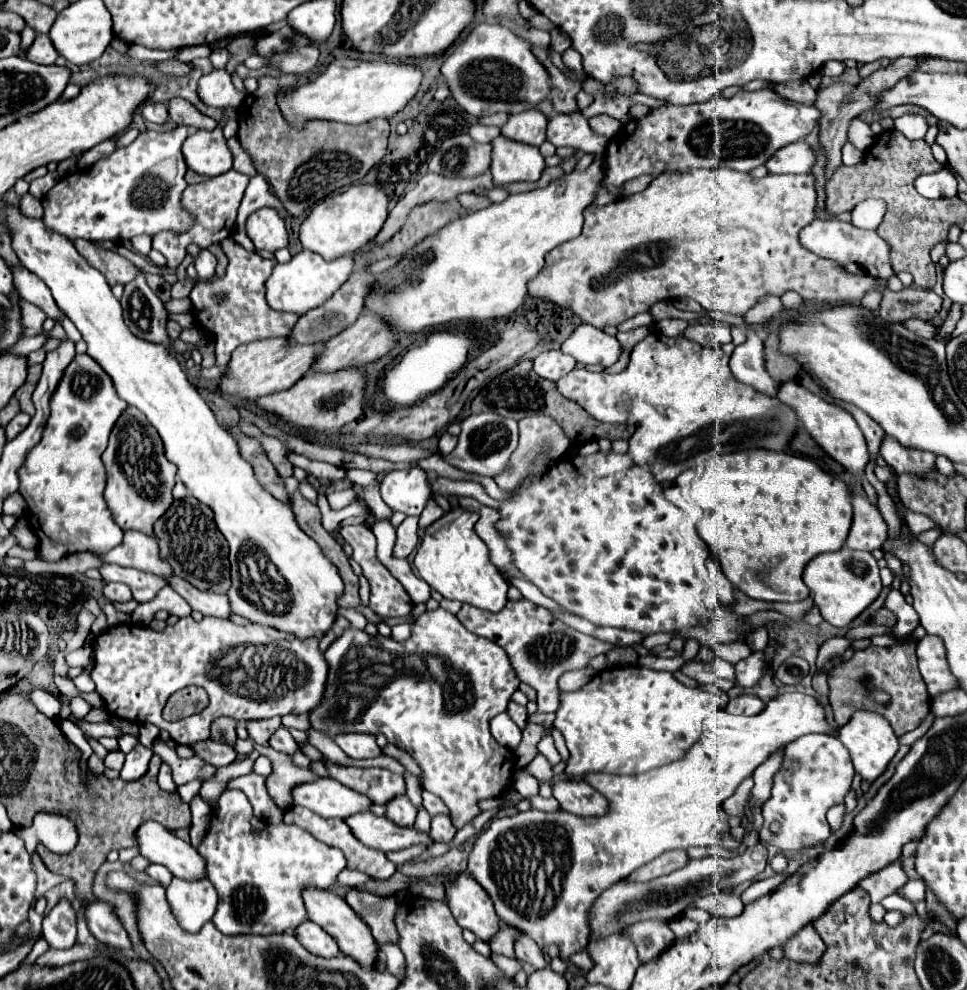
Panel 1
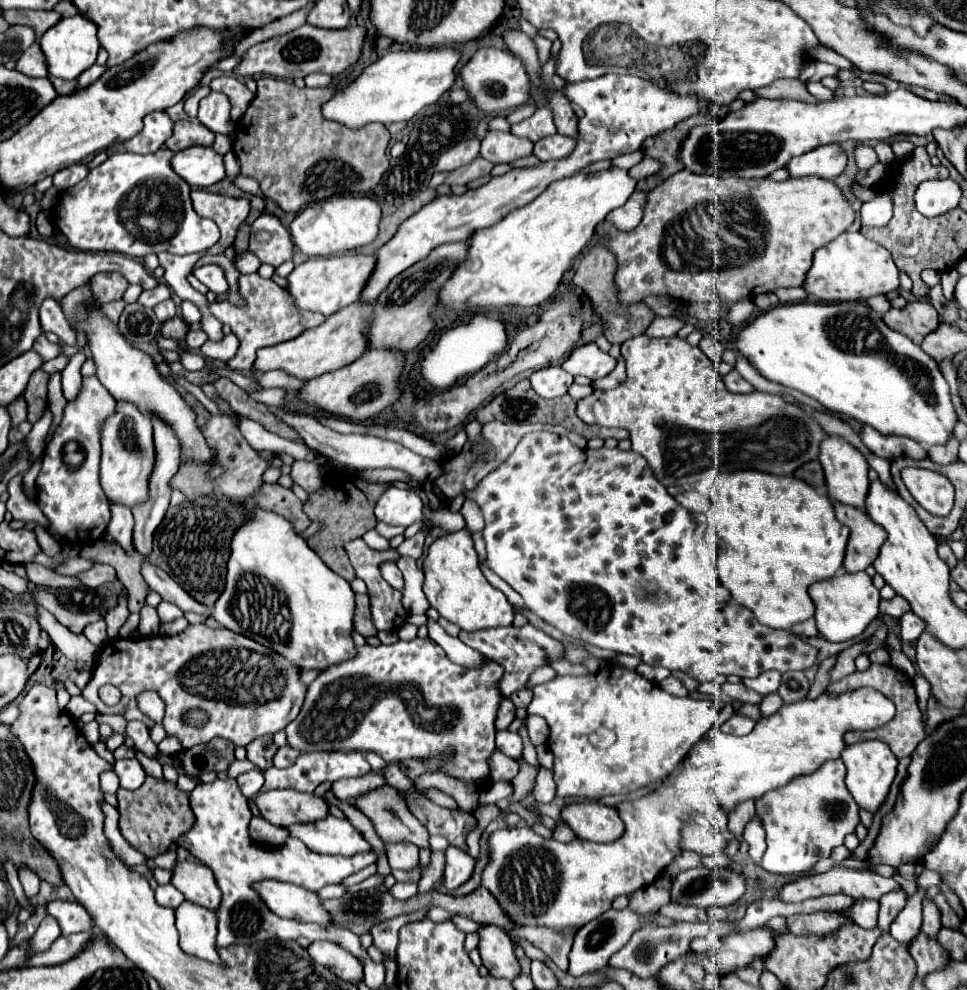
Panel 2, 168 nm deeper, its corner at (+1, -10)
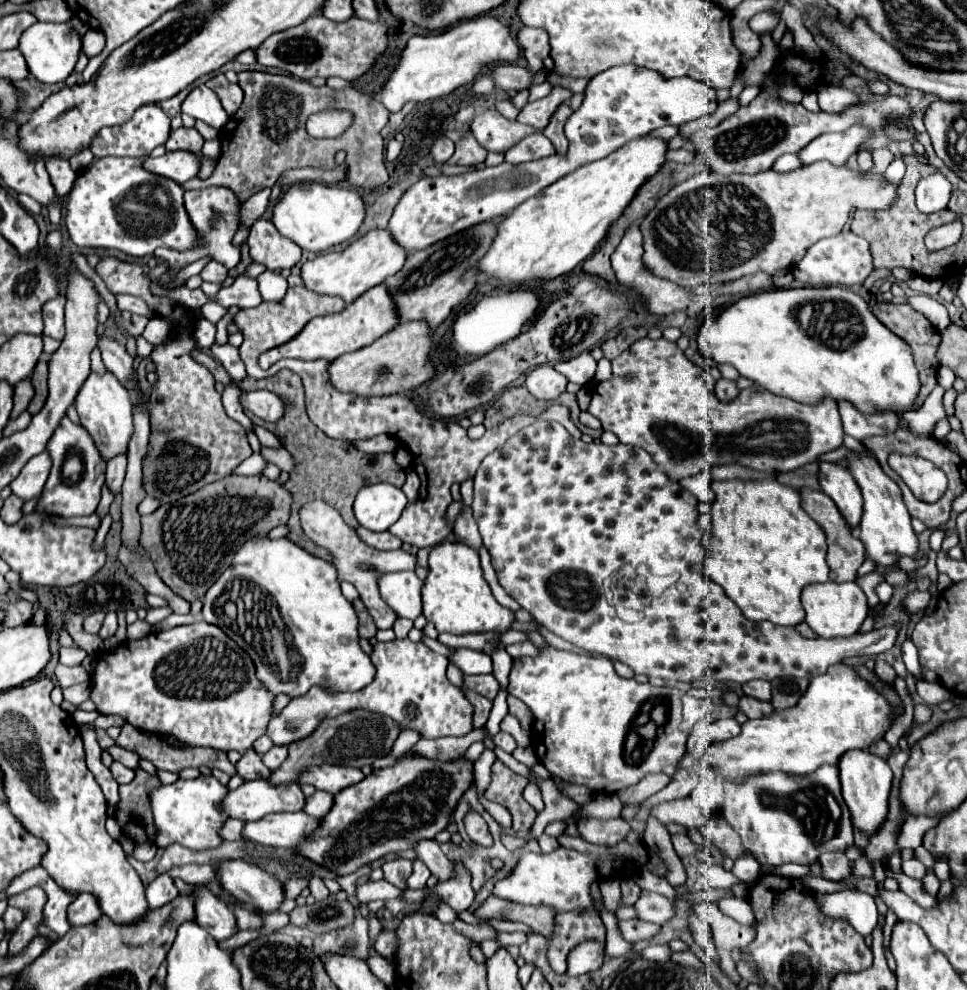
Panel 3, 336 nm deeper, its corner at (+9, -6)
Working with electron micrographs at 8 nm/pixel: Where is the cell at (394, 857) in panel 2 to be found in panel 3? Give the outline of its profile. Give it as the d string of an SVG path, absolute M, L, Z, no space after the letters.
M398 858L394 862L386 862L382 866L384 872L384 880L398 886L400 890L406 890L406 878L412 874L412 862L406 858Z

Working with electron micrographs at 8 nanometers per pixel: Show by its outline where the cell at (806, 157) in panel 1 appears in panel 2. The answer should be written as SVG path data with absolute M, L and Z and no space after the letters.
M820 146L818 150L810 150L798 158L792 158L786 166L790 178L802 176L818 176L832 180L842 174L846 166L846 156L838 146Z

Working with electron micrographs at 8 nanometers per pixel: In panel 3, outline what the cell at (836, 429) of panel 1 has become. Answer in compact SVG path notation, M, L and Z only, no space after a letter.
M820 462L820 486L822 492L834 500L850 530L858 528L862 518L862 496L858 486L854 486L854 478L850 478L850 472L844 466Z

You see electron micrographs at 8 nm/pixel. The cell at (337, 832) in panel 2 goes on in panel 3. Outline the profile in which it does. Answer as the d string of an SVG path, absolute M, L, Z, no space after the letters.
M304 812L294 814L268 814L256 822L246 822L242 828L242 838L276 848L294 848L304 836L318 826L318 818L312 818Z

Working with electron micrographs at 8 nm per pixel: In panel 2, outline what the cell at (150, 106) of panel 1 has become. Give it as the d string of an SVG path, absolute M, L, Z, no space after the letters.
M152 112L144 116L144 128L140 134L124 142L128 152L138 152L138 154L148 154L158 150L172 134L172 120L168 118L166 112Z

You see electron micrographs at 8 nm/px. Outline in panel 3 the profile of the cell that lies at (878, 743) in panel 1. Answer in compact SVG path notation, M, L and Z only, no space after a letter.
M850 750L840 758L840 782L842 796L850 808L852 824L866 836L872 836L880 830L888 816L888 796L892 788L892 770L884 758L878 758L866 750Z

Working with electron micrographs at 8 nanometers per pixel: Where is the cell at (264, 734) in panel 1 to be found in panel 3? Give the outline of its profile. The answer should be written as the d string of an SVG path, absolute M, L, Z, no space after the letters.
M248 750L240 762L236 764L238 774L248 782L248 780L258 780L258 778L268 778L270 770L266 770L266 766L262 764L260 756L254 750Z

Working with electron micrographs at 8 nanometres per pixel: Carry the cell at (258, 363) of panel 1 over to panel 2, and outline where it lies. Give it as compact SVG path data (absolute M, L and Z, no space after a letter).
M354 302L348 308L338 310L336 314L328 316L324 324L320 324L318 328L306 330L304 334L300 334L294 340L270 346L270 348L260 348L256 352L256 360L254 360L254 370L256 372L270 372L270 370L282 370L286 374L292 374L294 378L308 382L312 378L318 378L326 372L334 372L338 368L348 366L350 362L358 360L364 352L366 352L366 320L372 314L372 304L362 304L362 302Z

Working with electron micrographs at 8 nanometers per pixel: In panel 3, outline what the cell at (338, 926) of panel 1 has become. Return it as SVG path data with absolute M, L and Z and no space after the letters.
M218 860L216 880L220 886L238 898L244 906L252 906L266 914L282 904L282 884L262 868L244 860Z

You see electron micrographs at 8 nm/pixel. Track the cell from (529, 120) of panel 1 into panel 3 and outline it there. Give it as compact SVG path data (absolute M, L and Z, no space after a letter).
M554 86L552 92L546 98L540 98L536 102L526 104L520 114L518 114L518 122L522 124L530 124L534 126L538 132L542 132L546 128L546 124L550 122L550 116L556 112L556 108L560 104L564 104L566 100L572 98L572 90L562 88L562 86Z

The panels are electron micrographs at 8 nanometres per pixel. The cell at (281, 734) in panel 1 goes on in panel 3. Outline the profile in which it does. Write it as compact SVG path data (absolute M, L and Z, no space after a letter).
M272 746L270 752L266 752L266 754L262 756L262 762L264 762L270 770L276 770L276 768L286 760L286 756L288 756L288 750L286 750L284 746Z

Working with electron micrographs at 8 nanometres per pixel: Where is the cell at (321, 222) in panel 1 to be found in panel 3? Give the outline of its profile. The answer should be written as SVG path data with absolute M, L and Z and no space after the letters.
M298 182L288 186L282 200L274 206L272 224L282 236L294 240L302 250L324 252L352 238L362 226L364 216L366 206L354 190L318 182Z

